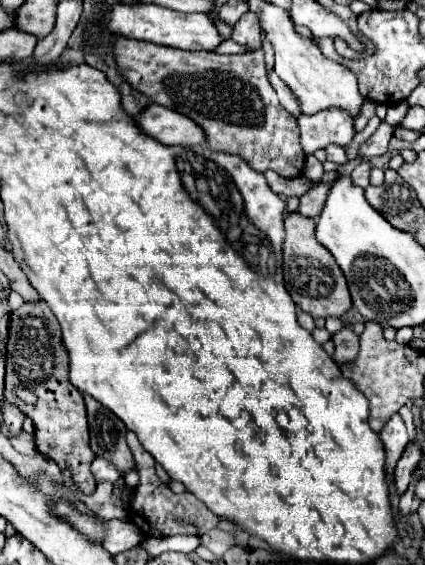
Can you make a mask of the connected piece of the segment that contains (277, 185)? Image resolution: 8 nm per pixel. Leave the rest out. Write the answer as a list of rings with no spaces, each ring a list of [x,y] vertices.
[[[265,171],[265,179],[269,179],[269,187],[273,189],[273,193],[277,195],[295,195],[301,197],[305,191],[311,189],[309,181],[305,177],[295,177],[295,179],[285,179],[273,171]]]

